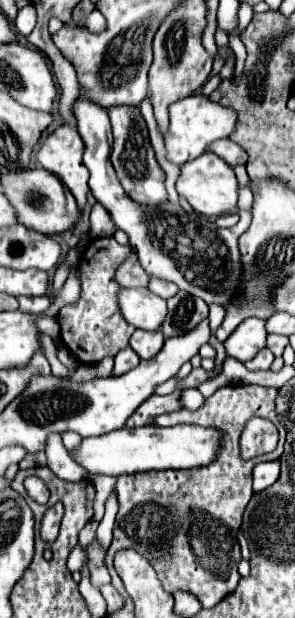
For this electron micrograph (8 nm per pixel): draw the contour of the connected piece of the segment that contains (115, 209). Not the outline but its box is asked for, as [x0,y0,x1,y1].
[75,97,243,305]

